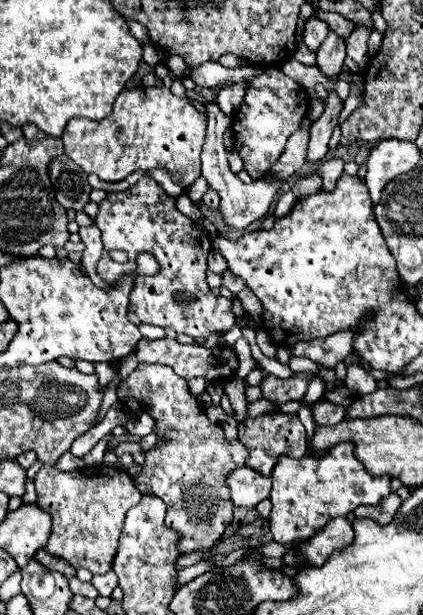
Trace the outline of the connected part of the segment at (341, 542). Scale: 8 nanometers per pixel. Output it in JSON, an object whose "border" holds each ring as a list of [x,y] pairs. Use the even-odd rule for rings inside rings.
{"border":[[[334,518],[328,526],[302,544],[306,558],[312,558],[314,566],[322,566],[334,550],[344,550],[354,542],[354,528],[348,518]]]}

